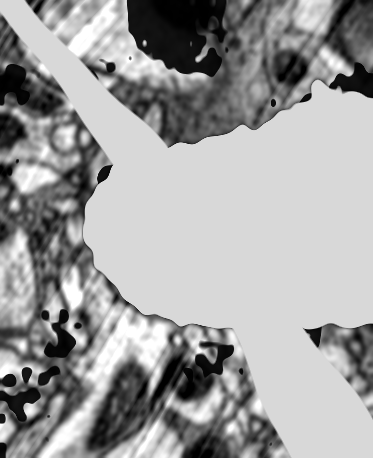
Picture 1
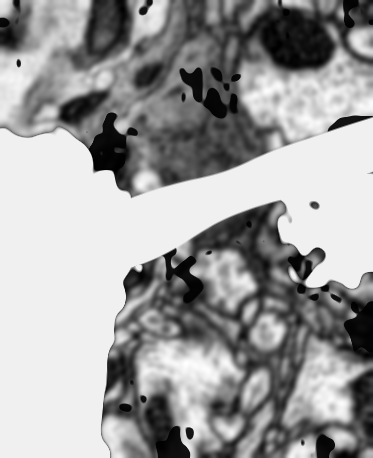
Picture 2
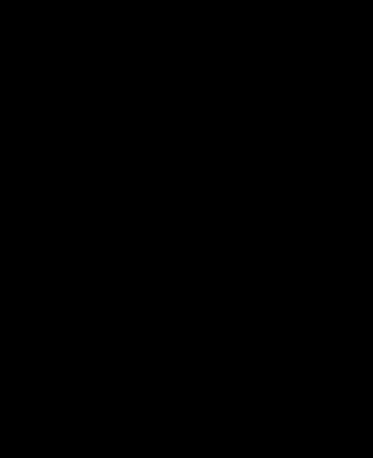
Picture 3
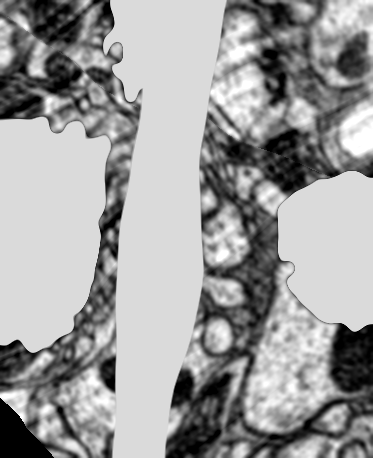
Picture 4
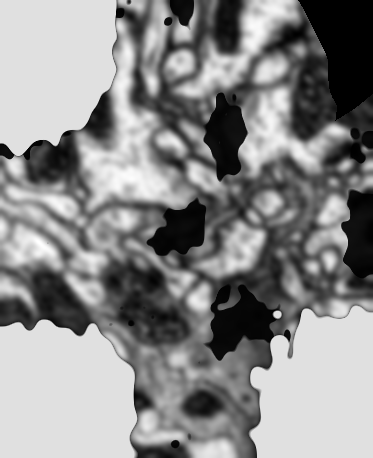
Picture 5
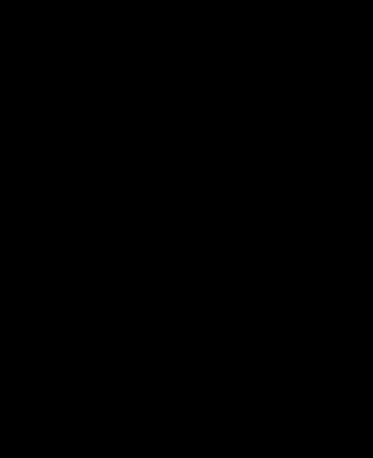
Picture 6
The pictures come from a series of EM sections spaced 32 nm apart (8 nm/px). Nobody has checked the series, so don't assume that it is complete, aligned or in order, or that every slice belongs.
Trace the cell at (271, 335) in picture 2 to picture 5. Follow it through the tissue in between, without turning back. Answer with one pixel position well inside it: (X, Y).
(268, 201)

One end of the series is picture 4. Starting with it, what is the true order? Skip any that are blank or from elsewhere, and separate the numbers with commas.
4, 1, 5, 2

